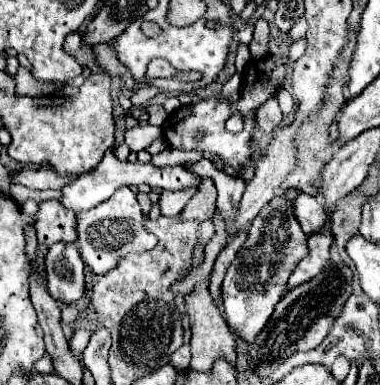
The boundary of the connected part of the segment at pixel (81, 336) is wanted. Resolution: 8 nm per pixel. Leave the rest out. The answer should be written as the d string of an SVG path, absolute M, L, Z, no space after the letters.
M78 330L78 332L75 332L72 337L69 345L70 345L70 350L76 354L80 354L84 351L86 348L90 337L92 336L92 331L87 331L87 330Z

